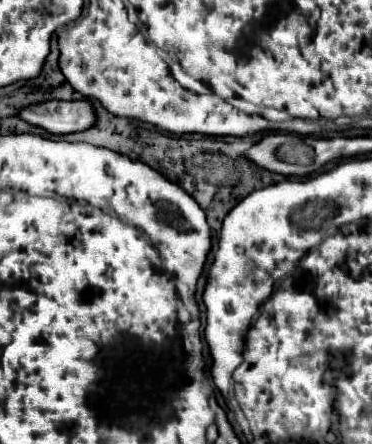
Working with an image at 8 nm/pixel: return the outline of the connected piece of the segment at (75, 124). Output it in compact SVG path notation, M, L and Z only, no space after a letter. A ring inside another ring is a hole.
M50 100L24 108L22 120L48 130L50 134L70 134L94 126L94 104L90 100Z

